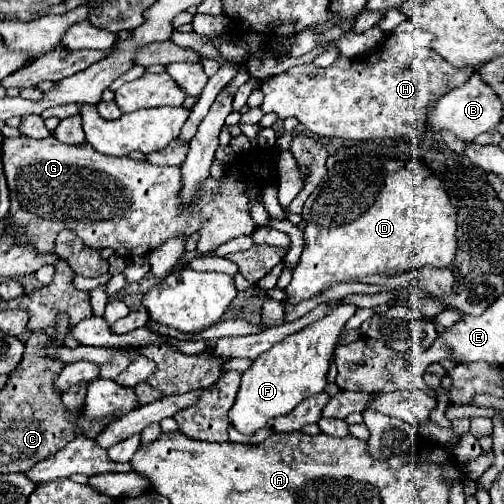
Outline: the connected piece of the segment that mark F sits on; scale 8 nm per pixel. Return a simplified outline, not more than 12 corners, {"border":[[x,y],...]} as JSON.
{"border":[[355,305],[261,353],[229,419],[251,435],[321,393]]}

